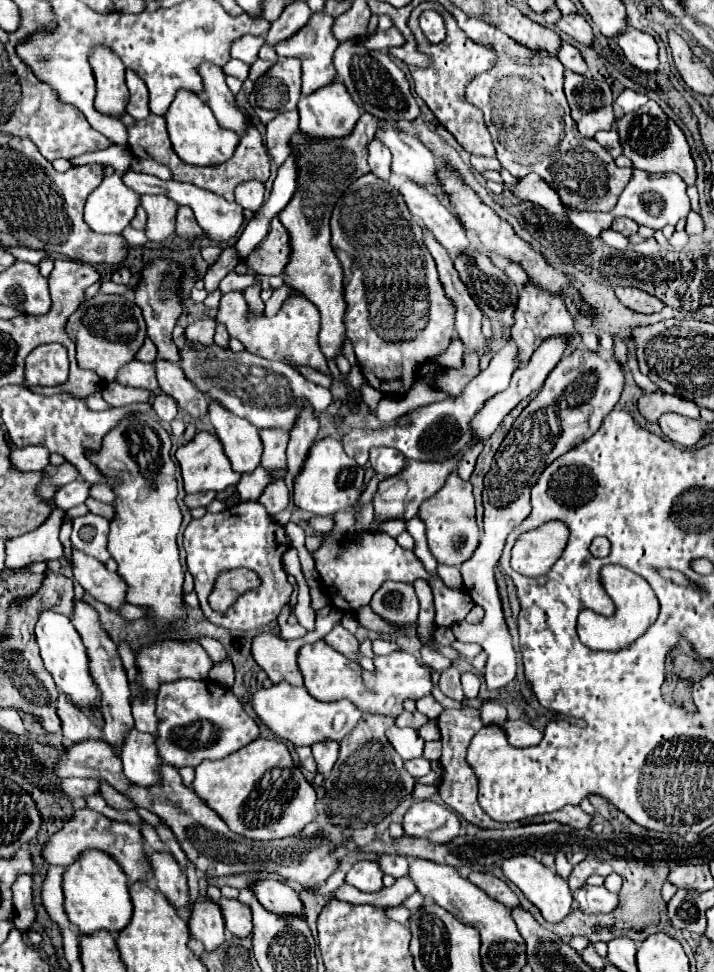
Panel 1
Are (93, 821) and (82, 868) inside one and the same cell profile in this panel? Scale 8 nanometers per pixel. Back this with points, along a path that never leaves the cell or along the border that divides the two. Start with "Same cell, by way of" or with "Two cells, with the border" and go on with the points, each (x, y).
Two cells, with the border (65, 867), (73, 864), (73, 861), (76, 861), (77, 857), (80, 857), (84, 850), (96, 849), (112, 856), (123, 870)

